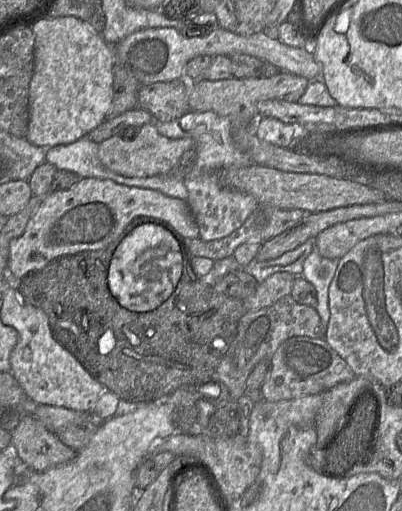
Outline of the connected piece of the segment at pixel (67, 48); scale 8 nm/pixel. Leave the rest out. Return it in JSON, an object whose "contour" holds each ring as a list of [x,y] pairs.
{"contour":[[[48,17],[32,28],[35,35],[34,71],[29,85],[27,140],[50,148],[73,143],[99,126],[113,98],[115,54],[101,34],[73,17]]]}

